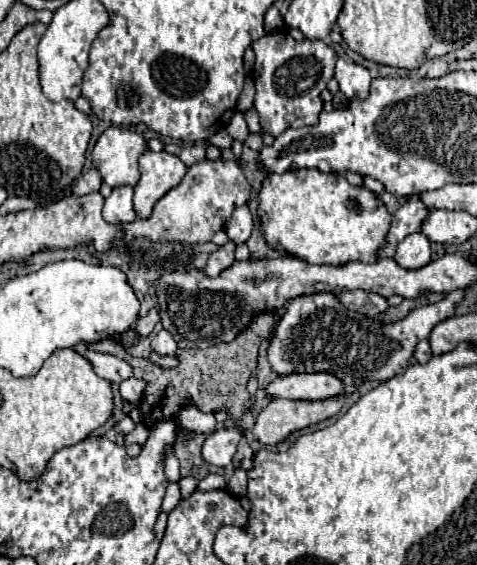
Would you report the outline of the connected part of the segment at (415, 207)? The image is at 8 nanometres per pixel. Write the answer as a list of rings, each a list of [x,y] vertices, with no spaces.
[[[412,199],[412,201],[406,201],[404,205],[400,205],[400,209],[392,215],[392,223],[390,223],[388,233],[386,233],[386,243],[384,243],[384,247],[380,247],[376,251],[376,257],[380,257],[380,259],[394,257],[396,245],[406,235],[418,233],[426,215],[428,215],[428,209],[418,199]]]

